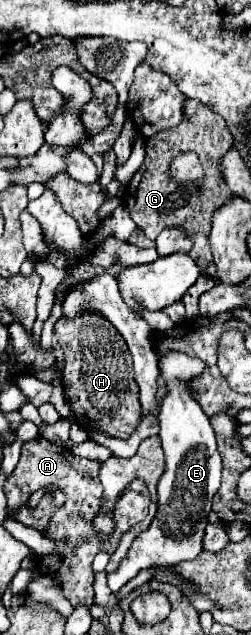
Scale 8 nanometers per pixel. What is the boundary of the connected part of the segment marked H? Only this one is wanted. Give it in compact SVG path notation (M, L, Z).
M90 313L78 315L74 321L60 317L54 325L54 333L64 351L64 397L72 407L76 423L86 431L102 431L116 439L128 439L142 417L138 409L138 385L134 385L132 357L122 335L108 321Z

